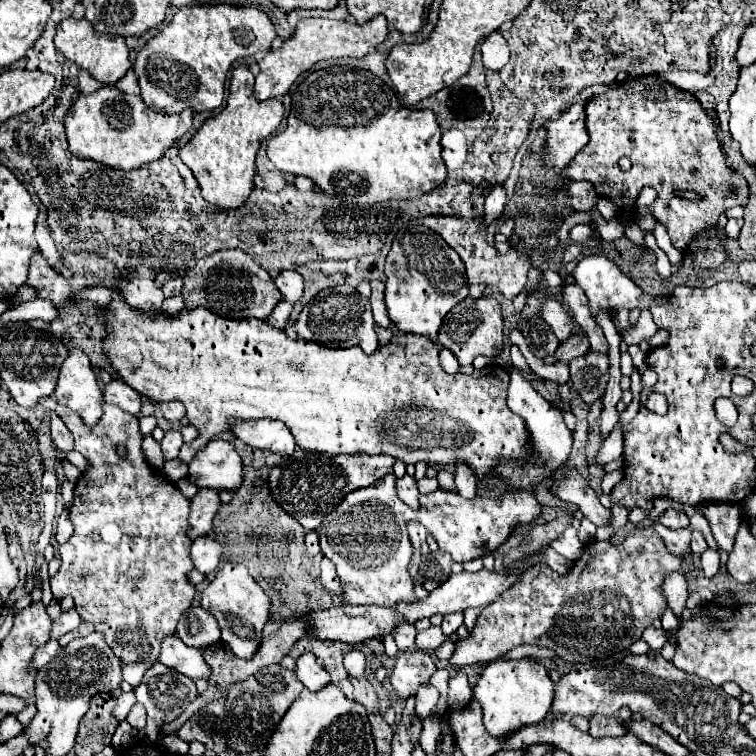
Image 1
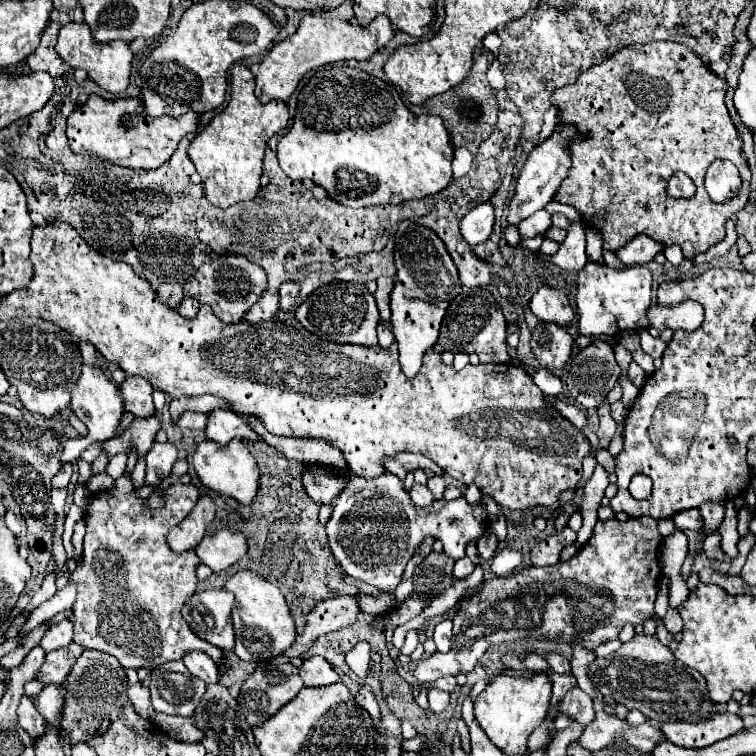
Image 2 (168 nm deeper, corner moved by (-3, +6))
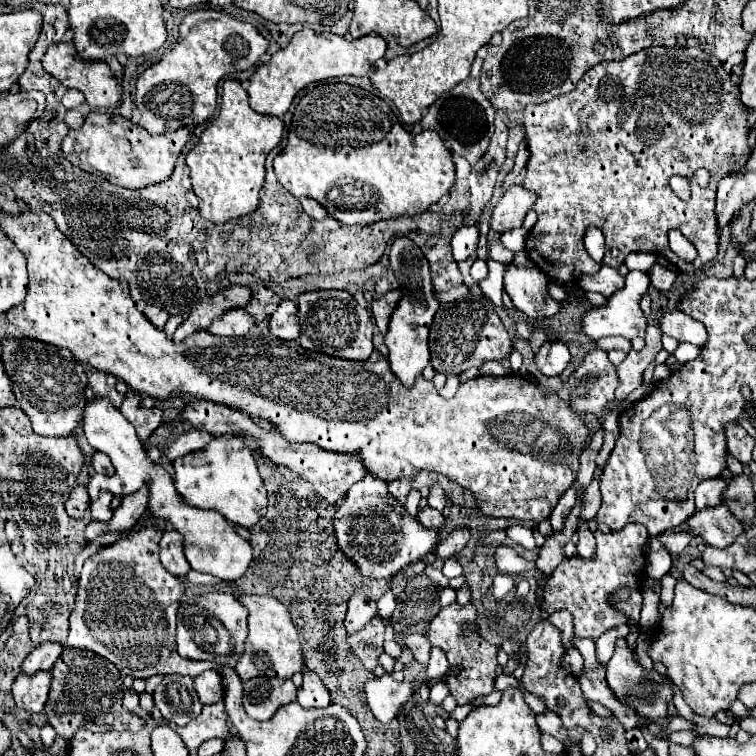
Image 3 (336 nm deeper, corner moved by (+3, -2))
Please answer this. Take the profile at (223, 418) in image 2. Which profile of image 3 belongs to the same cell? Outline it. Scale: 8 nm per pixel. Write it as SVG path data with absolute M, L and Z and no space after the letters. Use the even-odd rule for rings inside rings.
M189 430L189 432L183 432L179 438L175 438L173 442L167 444L167 458L169 460L175 460L179 456L185 456L189 452L195 452L195 450L203 450L203 446L207 446L207 442L211 442L211 434L203 434L203 430Z

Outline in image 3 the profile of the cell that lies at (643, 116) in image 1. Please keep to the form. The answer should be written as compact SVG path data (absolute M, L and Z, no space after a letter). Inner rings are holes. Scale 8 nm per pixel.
M649 46L643 48L637 54L631 54L623 60L611 60L611 62L599 62L599 66L593 66L591 70L587 70L587 74L583 74L583 78L577 82L577 88L561 94L559 98L553 98L549 102L543 104L529 104L525 108L525 138L527 138L527 146L529 146L529 162L527 162L527 174L523 181L523 186L531 188L533 192L539 194L537 202L535 202L535 212L539 214L537 224L533 226L533 230L529 232L527 238L527 254L529 258L535 262L535 266L539 270L543 270L547 276L555 278L555 280L563 280L563 282L577 282L577 278L581 274L595 274L599 270L599 262L595 262L589 252L583 246L583 238L587 228L599 228L605 234L605 256L601 260L601 264L607 264L611 268L619 268L623 264L623 260L627 258L627 254L631 252L651 252L657 256L665 256L671 264L675 264L681 272L695 272L701 266L713 262L719 254L719 226L717 226L717 218L715 218L715 190L719 184L719 178L725 178L727 174L735 174L735 170L741 170L743 164L747 164L749 158L749 146L747 146L747 116L749 110L741 104L739 100L739 86L733 84L729 80L729 74L723 70L721 62L697 48L665 48L665 46ZM699 168L707 168L711 172L711 182L707 188L699 188L699 184L693 182L693 176ZM671 176L683 176L691 182L691 200L683 202L679 198L675 198L673 190L669 188L669 178ZM671 228L681 230L681 234L697 248L699 256L695 262L683 262L671 248L669 248L669 240L667 240L667 232Z

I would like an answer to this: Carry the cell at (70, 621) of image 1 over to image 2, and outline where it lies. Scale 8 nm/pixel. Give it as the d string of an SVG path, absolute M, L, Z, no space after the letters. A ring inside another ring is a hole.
M61 620L59 624L51 626L43 638L41 638L41 648L45 652L53 652L53 650L59 650L59 648L65 648L73 642L73 622L71 620Z

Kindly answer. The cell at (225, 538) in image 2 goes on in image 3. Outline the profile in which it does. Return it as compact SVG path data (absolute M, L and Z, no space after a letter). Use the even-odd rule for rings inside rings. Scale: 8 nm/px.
M95 396L93 400L89 400L85 404L85 408L83 408L83 430L85 430L87 442L93 446L93 450L105 452L111 458L115 470L117 470L112 476L95 474L91 478L87 486L91 500L97 500L103 490L127 496L129 492L137 492L143 484L149 484L151 496L149 496L147 510L151 510L155 518L169 520L175 526L175 530L179 534L183 534L185 556L187 556L193 570L217 576L221 580L235 580L235 578L245 574L245 570L251 562L251 556L253 556L251 544L247 540L243 540L233 530L233 524L227 522L219 512L189 506L177 496L169 472L145 454L143 444L135 434L135 428L131 426L131 422L127 422L127 418L123 418L121 410L117 410L109 402L107 396Z

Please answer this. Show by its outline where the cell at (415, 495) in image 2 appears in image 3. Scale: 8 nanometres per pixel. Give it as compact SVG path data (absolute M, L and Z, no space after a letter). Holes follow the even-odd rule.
M431 506L419 510L419 512L417 512L417 520L419 520L423 526L427 526L427 528L439 528L439 530L441 530L441 528L445 526L445 516L443 516L441 512L433 510Z

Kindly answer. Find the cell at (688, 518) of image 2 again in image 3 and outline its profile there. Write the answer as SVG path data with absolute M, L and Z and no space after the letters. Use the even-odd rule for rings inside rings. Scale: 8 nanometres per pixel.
M715 506L709 510L697 510L687 518L687 526L693 536L701 536L705 544L715 548L727 548L743 532L743 524L727 510L727 506Z

